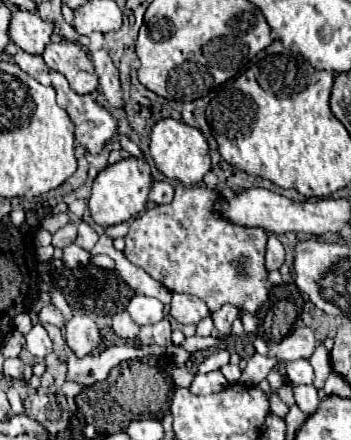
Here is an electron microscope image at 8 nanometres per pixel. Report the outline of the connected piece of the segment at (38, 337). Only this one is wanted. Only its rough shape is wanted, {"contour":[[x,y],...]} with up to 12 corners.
{"contour":[[40,324],[26,334],[26,348],[40,360],[52,340]]}

